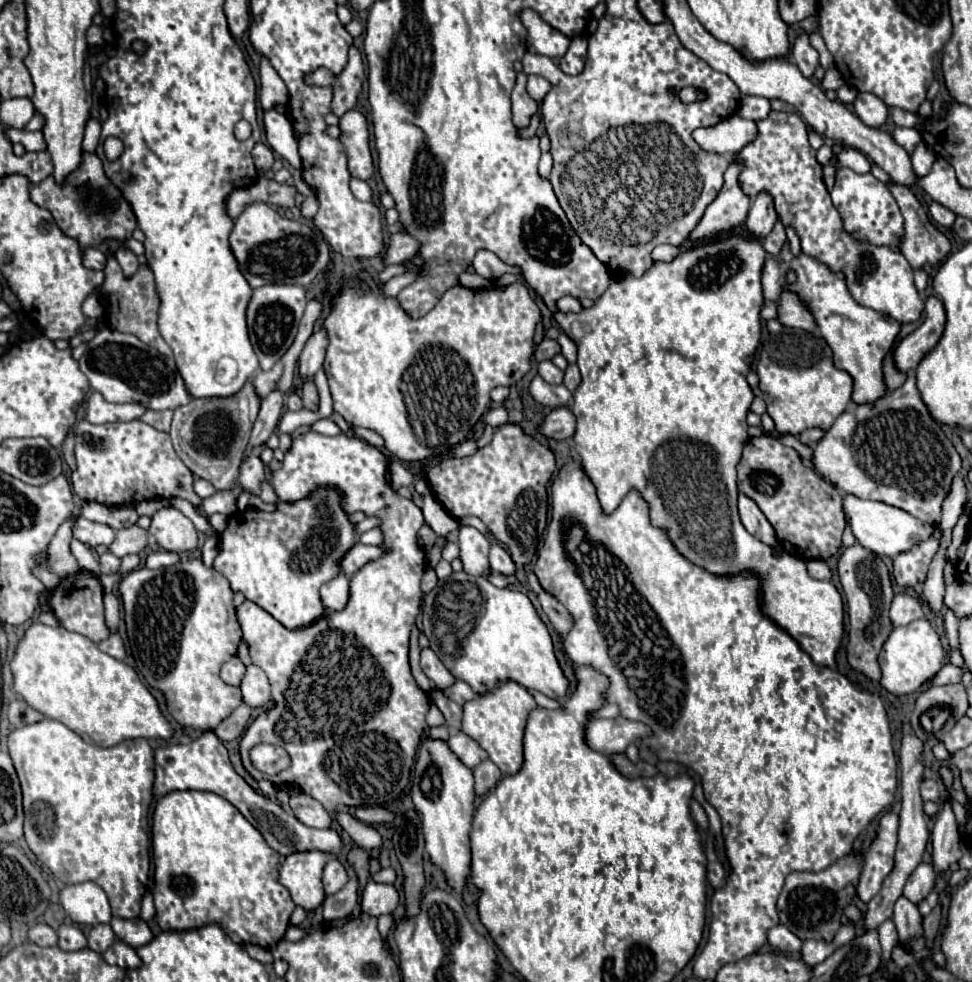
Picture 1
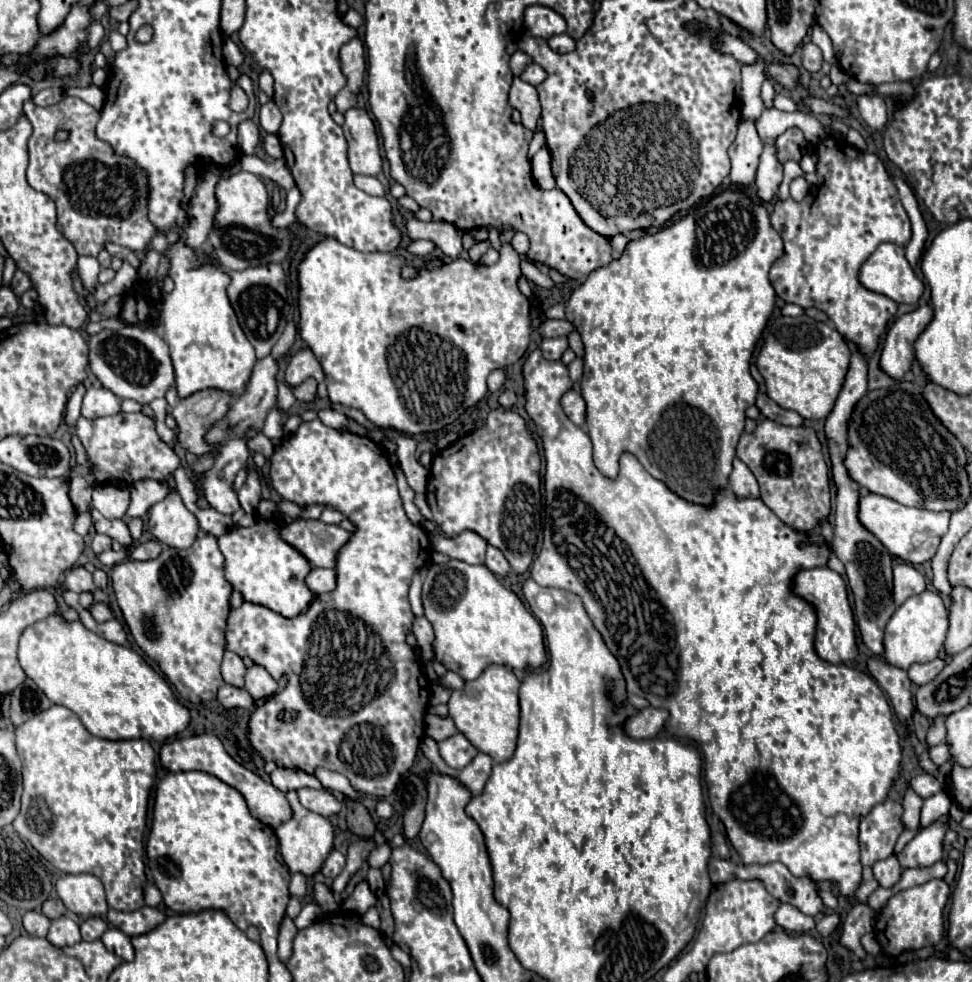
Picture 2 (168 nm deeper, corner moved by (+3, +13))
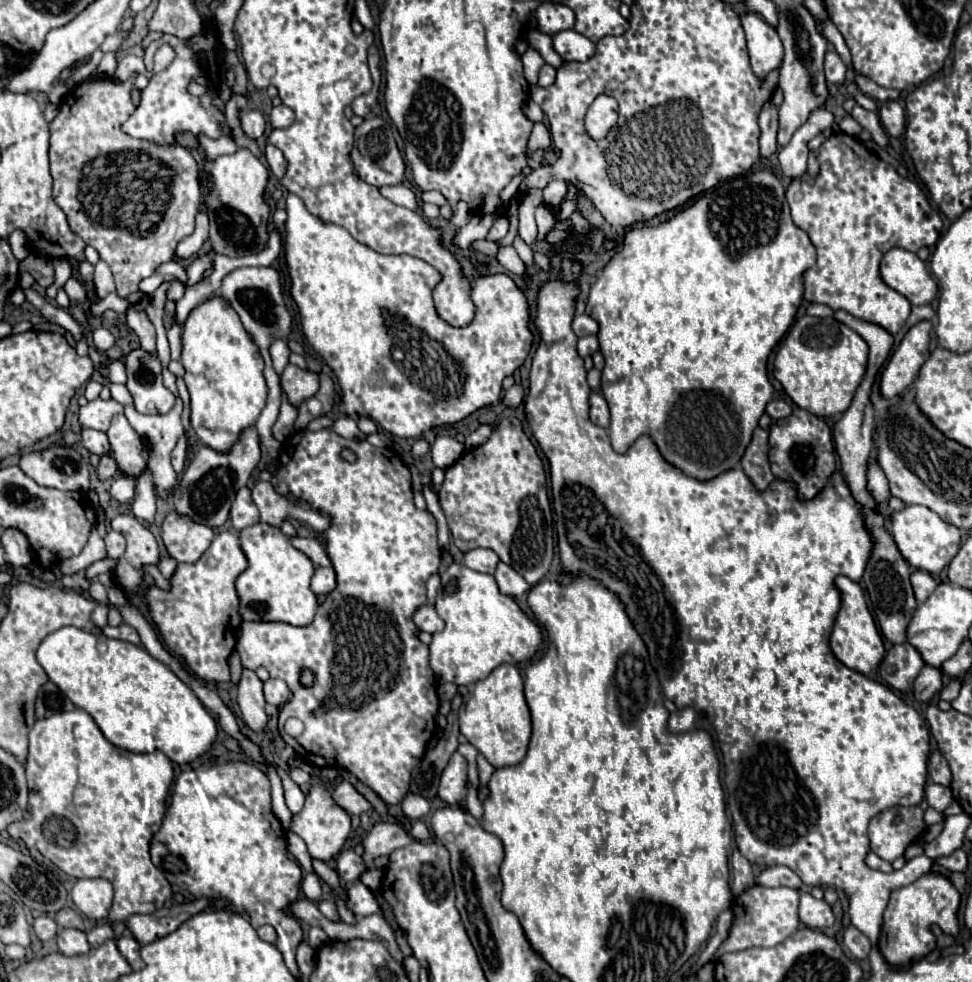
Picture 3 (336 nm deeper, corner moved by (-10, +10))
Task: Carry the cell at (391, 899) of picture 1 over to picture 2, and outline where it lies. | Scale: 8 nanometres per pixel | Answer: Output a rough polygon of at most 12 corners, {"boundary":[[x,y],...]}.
{"boundary":[[367,882],[357,884],[349,896],[357,914],[375,906]]}

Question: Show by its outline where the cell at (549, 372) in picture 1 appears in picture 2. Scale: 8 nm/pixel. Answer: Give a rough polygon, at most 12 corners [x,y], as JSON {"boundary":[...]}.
{"boundary":[[567,336],[541,342],[547,360],[561,360],[569,348]]}

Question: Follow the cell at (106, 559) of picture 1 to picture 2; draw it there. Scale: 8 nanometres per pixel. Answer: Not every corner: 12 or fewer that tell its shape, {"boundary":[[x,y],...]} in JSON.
{"boundary":[[95,534],[91,548],[95,554],[111,550],[111,538]]}

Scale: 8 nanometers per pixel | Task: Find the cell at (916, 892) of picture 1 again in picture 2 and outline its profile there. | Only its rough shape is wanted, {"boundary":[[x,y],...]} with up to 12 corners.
{"boundary":[[949,822],[921,828],[895,854],[901,868],[923,868],[943,858]]}

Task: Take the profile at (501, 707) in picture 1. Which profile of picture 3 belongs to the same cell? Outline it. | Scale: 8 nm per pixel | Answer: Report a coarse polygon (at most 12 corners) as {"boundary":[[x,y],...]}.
{"boundary":[[514,665],[474,683],[460,733],[496,767],[518,765],[532,723]]}

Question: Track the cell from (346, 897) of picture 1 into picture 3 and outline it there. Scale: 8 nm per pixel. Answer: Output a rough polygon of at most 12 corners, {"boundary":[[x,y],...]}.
{"boundary":[[376,823],[362,841],[366,871],[414,839],[396,823]]}

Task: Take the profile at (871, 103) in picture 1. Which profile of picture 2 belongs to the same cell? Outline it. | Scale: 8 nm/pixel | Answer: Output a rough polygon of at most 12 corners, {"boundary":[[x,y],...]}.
{"boundary":[[879,94],[857,100],[859,114],[871,130],[887,124],[887,104]]}

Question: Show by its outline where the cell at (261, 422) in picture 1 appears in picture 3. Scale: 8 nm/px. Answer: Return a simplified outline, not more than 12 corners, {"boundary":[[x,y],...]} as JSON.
{"boundary":[[248,487],[236,493],[230,519],[240,531],[260,521]]}

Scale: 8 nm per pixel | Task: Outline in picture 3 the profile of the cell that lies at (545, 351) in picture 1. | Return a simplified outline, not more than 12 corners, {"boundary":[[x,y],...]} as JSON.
{"boundary":[[588,315],[572,321],[576,337],[598,333],[598,323]]}

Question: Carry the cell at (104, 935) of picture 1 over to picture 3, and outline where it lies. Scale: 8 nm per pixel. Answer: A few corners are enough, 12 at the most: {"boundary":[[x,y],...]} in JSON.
{"boundary":[[108,923],[88,931],[92,947],[100,947],[114,939],[114,931]]}

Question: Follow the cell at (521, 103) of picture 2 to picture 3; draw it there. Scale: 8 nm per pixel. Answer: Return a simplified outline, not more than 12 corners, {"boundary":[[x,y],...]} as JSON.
{"boundary":[[536,123],[530,135],[530,153],[550,151],[550,133]]}

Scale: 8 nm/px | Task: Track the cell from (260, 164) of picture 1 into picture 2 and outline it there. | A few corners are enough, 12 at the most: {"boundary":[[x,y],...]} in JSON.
{"boundary":[[243,120],[237,130],[239,152],[253,154],[259,128]]}

